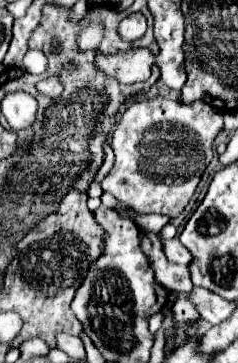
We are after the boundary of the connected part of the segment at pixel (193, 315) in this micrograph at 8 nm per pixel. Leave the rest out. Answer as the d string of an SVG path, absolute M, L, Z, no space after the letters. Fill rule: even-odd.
M179 293L179 299L173 305L173 313L175 313L175 323L173 325L181 325L181 321L197 321L199 313L195 309L195 303L189 299L189 293Z

